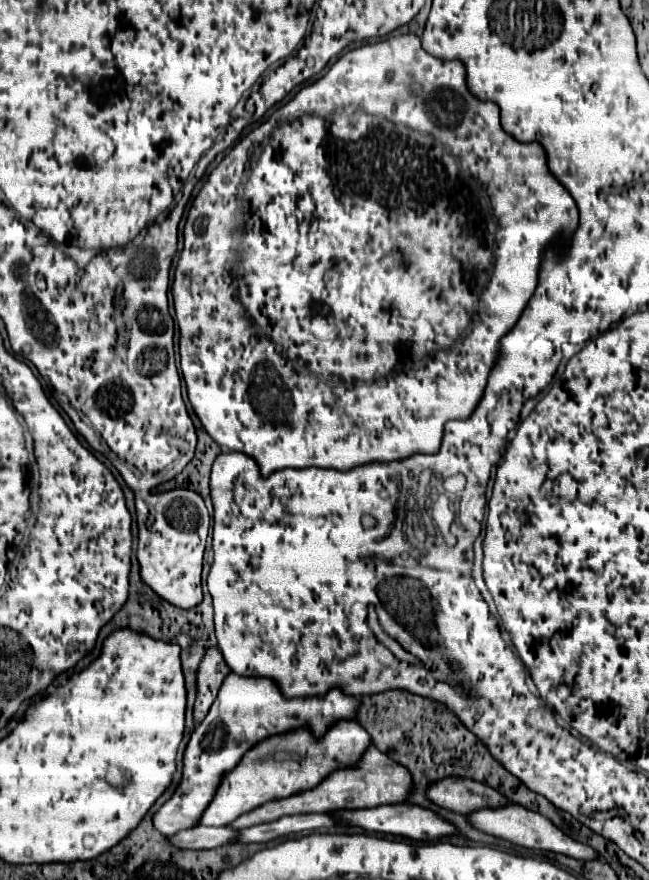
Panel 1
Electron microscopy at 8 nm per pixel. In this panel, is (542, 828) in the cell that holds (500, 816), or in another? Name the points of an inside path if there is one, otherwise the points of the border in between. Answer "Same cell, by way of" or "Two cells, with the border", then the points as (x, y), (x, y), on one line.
Same cell, by way of (521, 827)

